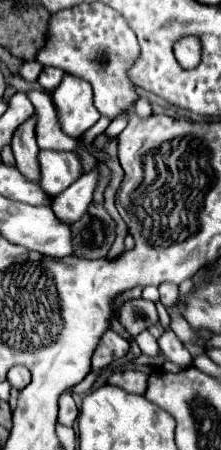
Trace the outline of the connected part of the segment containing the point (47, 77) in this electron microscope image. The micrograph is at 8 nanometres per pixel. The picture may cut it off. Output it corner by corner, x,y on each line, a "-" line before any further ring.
44,66
44,72
40,72
40,76
38,76
38,84
40,84
44,90
54,92
54,90
58,88
58,84
62,82
62,76
64,76
64,72
62,72
60,68

